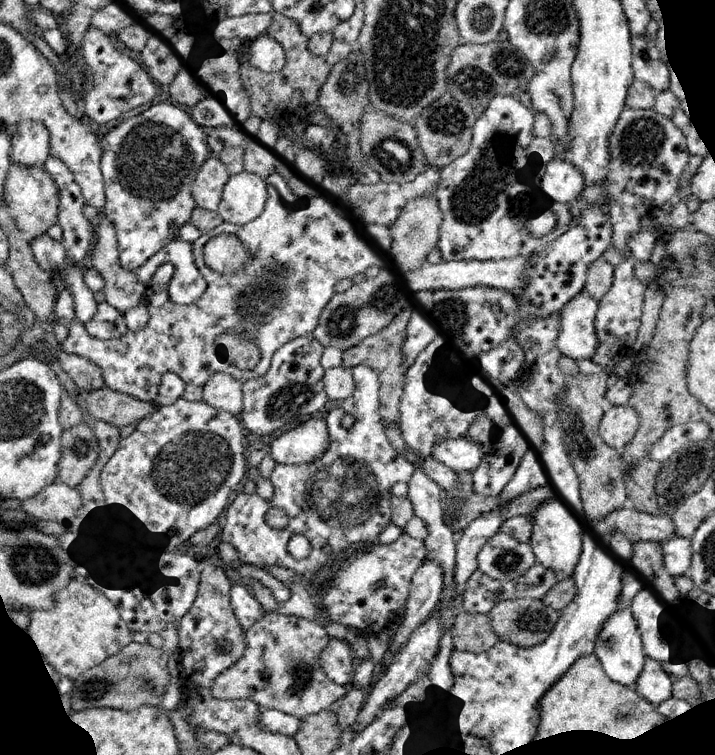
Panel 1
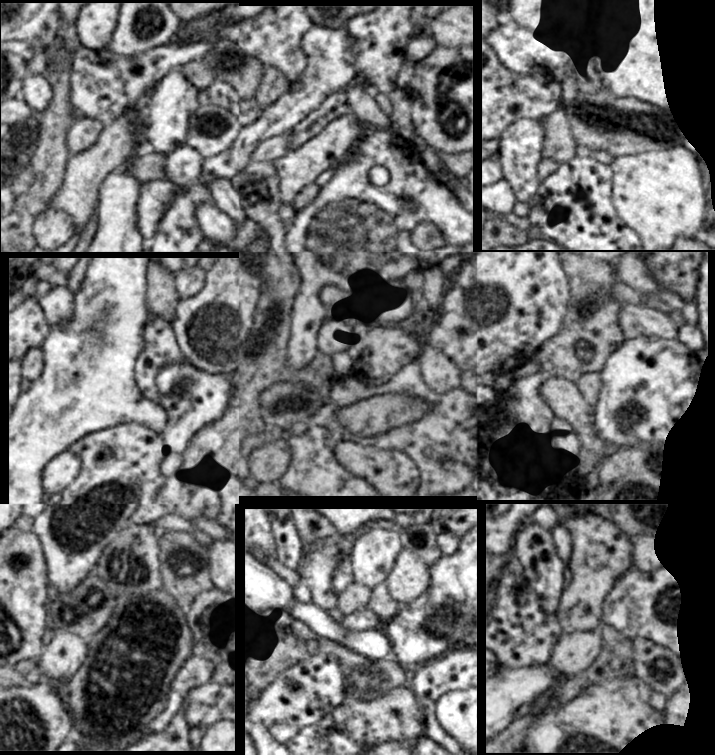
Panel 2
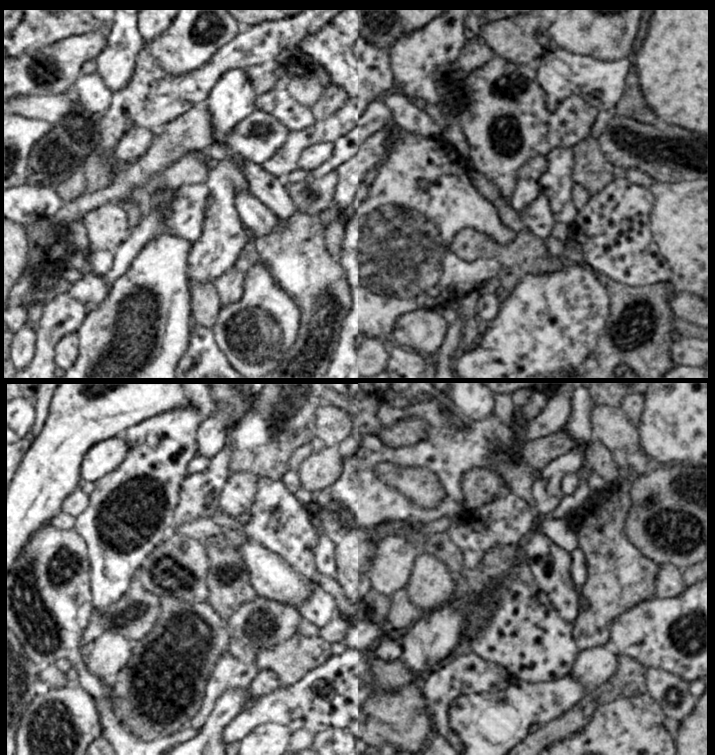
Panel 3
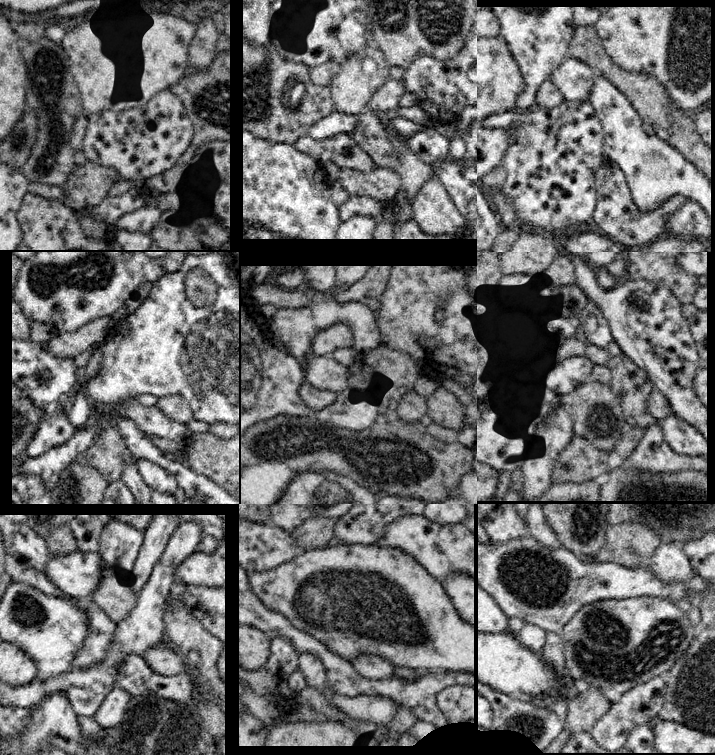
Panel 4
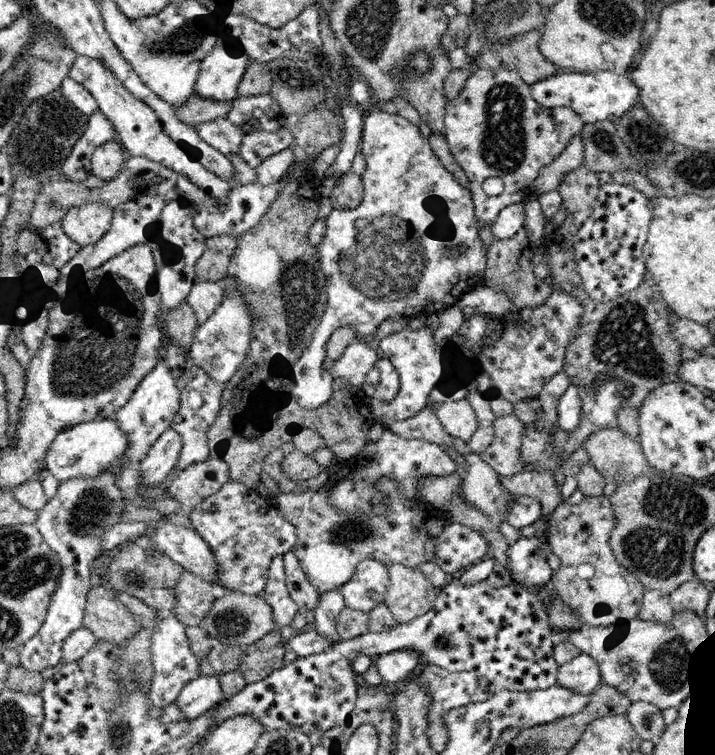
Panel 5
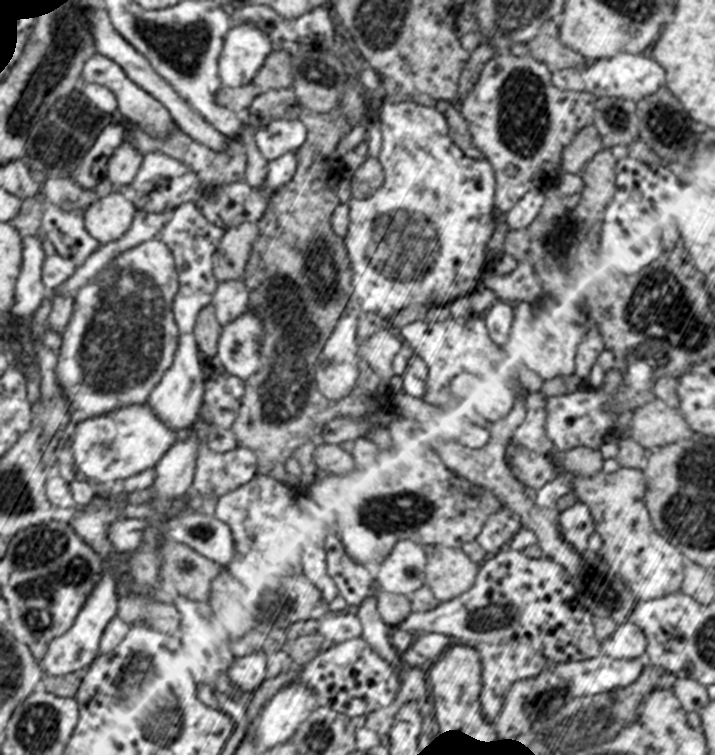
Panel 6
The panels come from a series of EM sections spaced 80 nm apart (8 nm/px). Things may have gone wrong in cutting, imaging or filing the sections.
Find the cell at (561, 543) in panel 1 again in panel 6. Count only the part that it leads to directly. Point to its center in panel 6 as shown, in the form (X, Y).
(247, 47)

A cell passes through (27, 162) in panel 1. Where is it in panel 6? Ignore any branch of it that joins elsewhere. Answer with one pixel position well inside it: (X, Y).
(628, 643)

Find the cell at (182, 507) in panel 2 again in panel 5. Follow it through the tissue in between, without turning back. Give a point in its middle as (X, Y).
(190, 486)

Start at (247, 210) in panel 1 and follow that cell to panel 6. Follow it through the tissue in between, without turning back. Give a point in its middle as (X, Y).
(402, 572)

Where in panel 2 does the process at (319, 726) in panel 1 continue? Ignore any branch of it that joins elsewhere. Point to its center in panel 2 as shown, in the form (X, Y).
(462, 25)

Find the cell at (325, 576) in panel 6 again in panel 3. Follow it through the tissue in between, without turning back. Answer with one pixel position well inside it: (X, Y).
(320, 607)

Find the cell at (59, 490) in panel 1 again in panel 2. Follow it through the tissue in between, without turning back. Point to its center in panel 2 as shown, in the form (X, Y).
(636, 322)

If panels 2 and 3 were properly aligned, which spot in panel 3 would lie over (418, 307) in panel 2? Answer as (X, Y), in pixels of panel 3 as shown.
(453, 331)

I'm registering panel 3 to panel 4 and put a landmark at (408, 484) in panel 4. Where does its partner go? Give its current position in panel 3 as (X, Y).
(263, 411)

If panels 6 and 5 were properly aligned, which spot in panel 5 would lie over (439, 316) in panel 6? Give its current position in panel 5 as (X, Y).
(416, 329)

